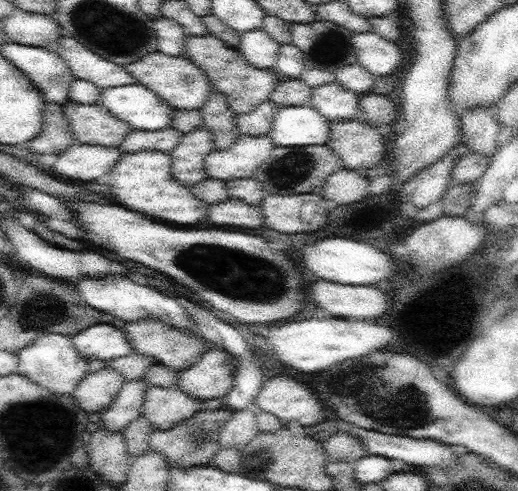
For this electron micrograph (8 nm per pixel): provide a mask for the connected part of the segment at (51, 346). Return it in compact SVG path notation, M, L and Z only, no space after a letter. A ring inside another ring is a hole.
M49 333L35 339L31 345L21 349L17 357L19 357L19 365L17 365L19 375L29 377L37 385L47 387L51 393L59 393L59 395L73 393L89 373L89 361L81 357L79 351L75 349L73 337L61 333Z

